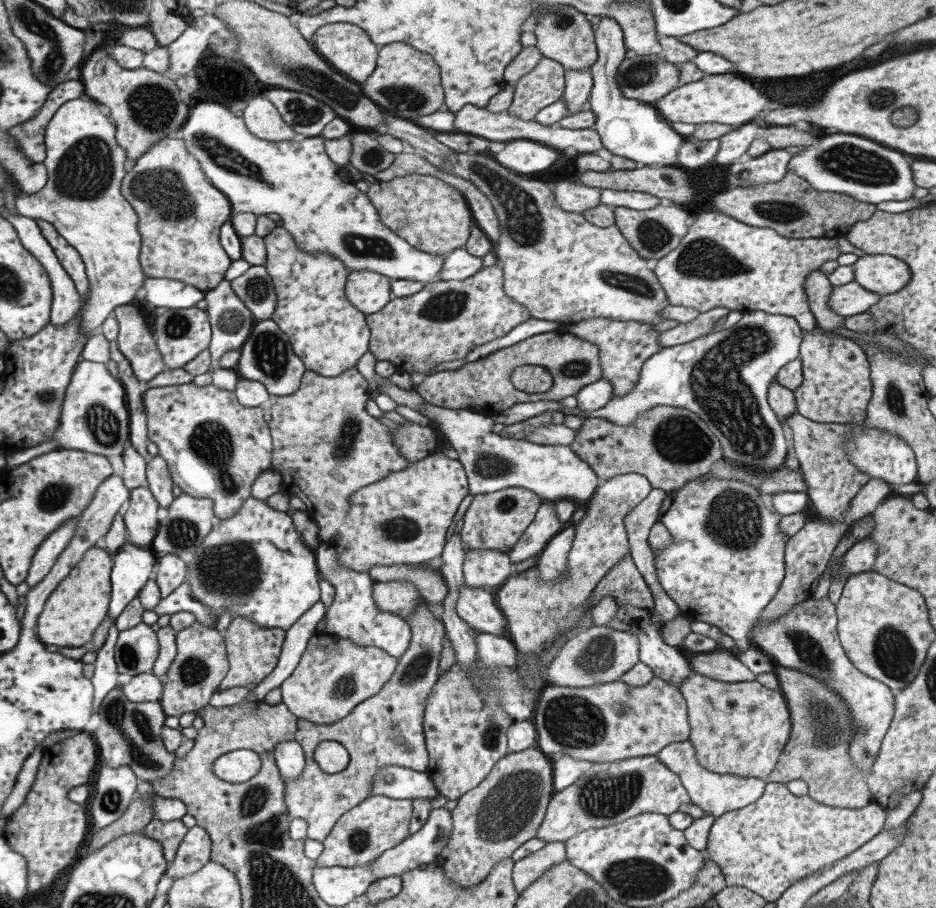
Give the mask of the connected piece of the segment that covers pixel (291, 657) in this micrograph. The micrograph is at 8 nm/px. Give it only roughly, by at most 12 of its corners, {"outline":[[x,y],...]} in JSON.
{"outline":[[319,600],[285,631],[275,668],[244,700],[262,701],[297,666],[323,618]]}

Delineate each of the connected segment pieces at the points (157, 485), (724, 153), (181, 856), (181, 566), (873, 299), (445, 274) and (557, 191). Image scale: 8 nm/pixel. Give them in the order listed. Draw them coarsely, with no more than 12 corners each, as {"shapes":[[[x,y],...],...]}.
{"shapes":[[[157,454],[146,461],[145,486],[157,507],[173,501],[167,463]],[[749,121],[718,139],[713,162],[745,158],[759,128]],[[197,825],[188,828],[175,862],[195,872],[210,860],[210,839]],[[157,554],[160,597],[178,591],[186,575],[186,557]],[[852,281],[831,288],[827,303],[834,313],[865,313],[879,295]],[[459,248],[443,257],[439,281],[461,281],[483,260]],[[560,179],[554,203],[581,213],[600,204],[600,189]]]}

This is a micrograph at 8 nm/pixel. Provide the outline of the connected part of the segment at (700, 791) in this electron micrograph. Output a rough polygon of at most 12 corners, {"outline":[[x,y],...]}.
{"outline":[[688,740],[656,758],[714,817],[755,802],[763,779],[701,768]]}

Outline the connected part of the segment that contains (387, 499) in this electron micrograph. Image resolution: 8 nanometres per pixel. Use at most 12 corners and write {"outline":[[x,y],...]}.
{"outline":[[437,451],[349,496],[353,572],[439,558],[468,493]]}

